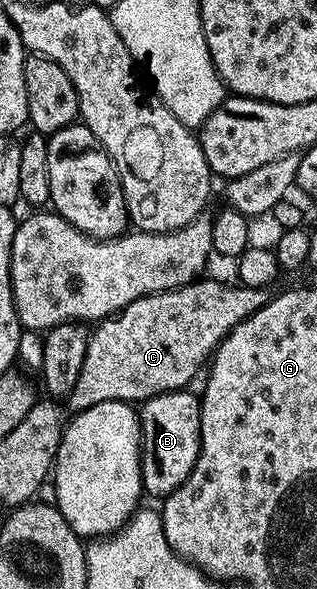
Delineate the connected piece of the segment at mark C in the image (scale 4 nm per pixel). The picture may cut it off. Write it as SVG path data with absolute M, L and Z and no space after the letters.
M200 277L189 286L179 286L175 290L163 290L160 294L147 294L133 300L124 310L116 310L109 318L102 319L96 330L90 331L85 352L85 364L67 395L66 405L78 412L93 408L93 404L102 402L129 402L142 404L147 399L164 394L170 390L182 390L190 387L191 381L199 374L199 369L208 365L215 349L226 338L227 333L237 324L241 324L253 312L273 297L266 286L249 288L242 284L226 286L215 278Z

